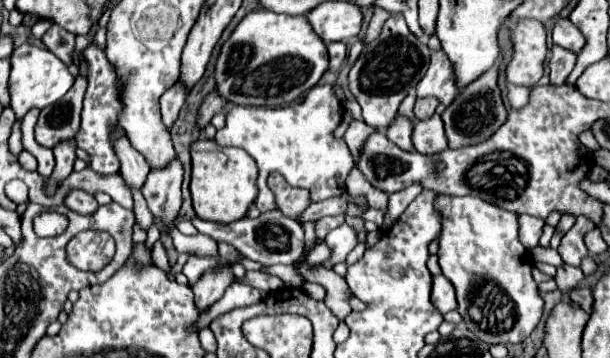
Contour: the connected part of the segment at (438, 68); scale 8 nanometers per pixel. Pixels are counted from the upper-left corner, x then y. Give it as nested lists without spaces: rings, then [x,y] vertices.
[[[444,49],[432,51],[432,61],[428,73],[416,87],[418,97],[436,97],[440,103],[450,105],[452,99],[458,95],[452,61],[444,55]]]

